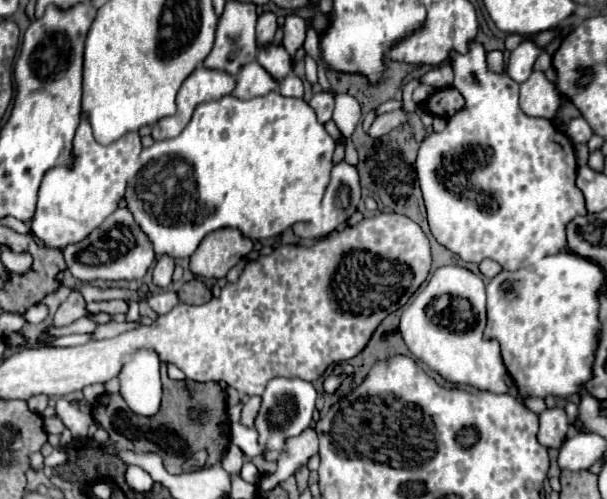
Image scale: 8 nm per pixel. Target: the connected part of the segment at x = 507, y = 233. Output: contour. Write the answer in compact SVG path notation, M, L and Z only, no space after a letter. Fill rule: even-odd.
M473 40L465 54L451 50L449 64L455 72L455 88L459 88L465 98L465 108L447 120L443 132L431 132L417 154L417 180L427 206L431 234L441 246L465 262L479 264L483 258L491 258L505 270L525 268L567 248L567 224L575 216L587 214L583 194L575 184L577 162L571 140L559 132L551 120L523 114L519 108L519 84L507 74L487 70L483 44ZM469 190L481 192L477 202L469 198Z

